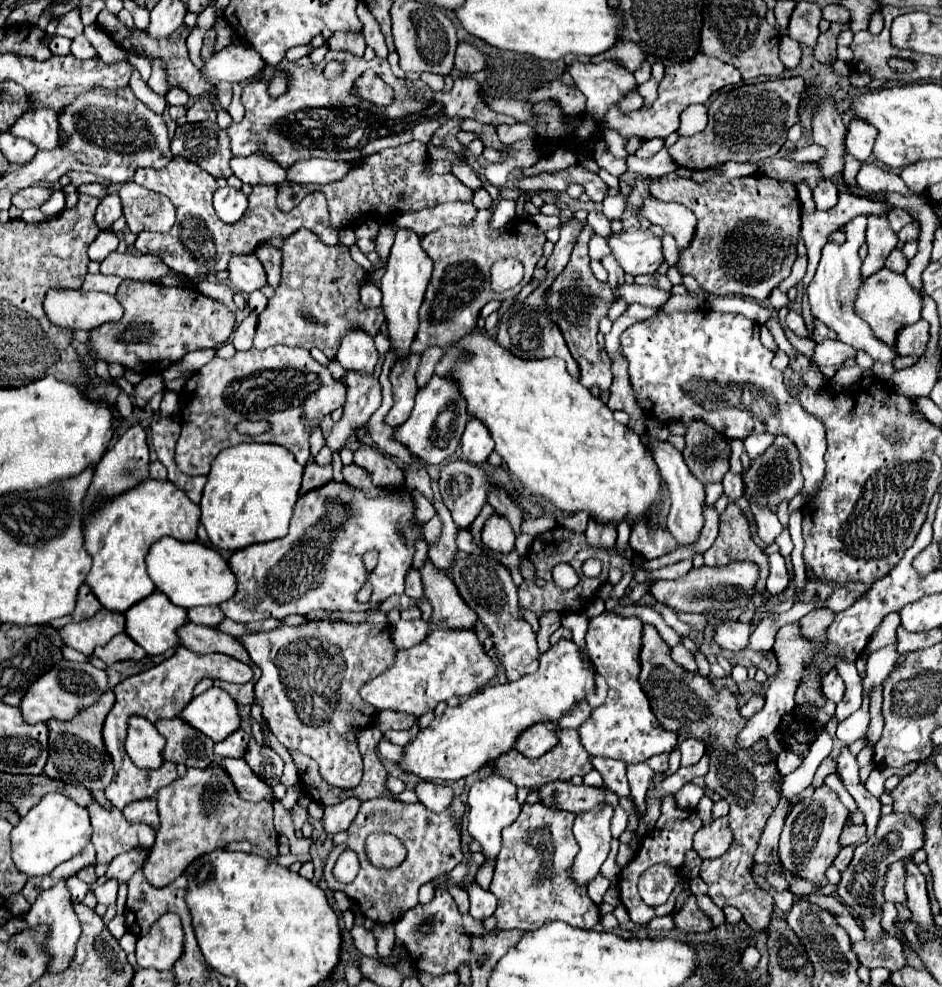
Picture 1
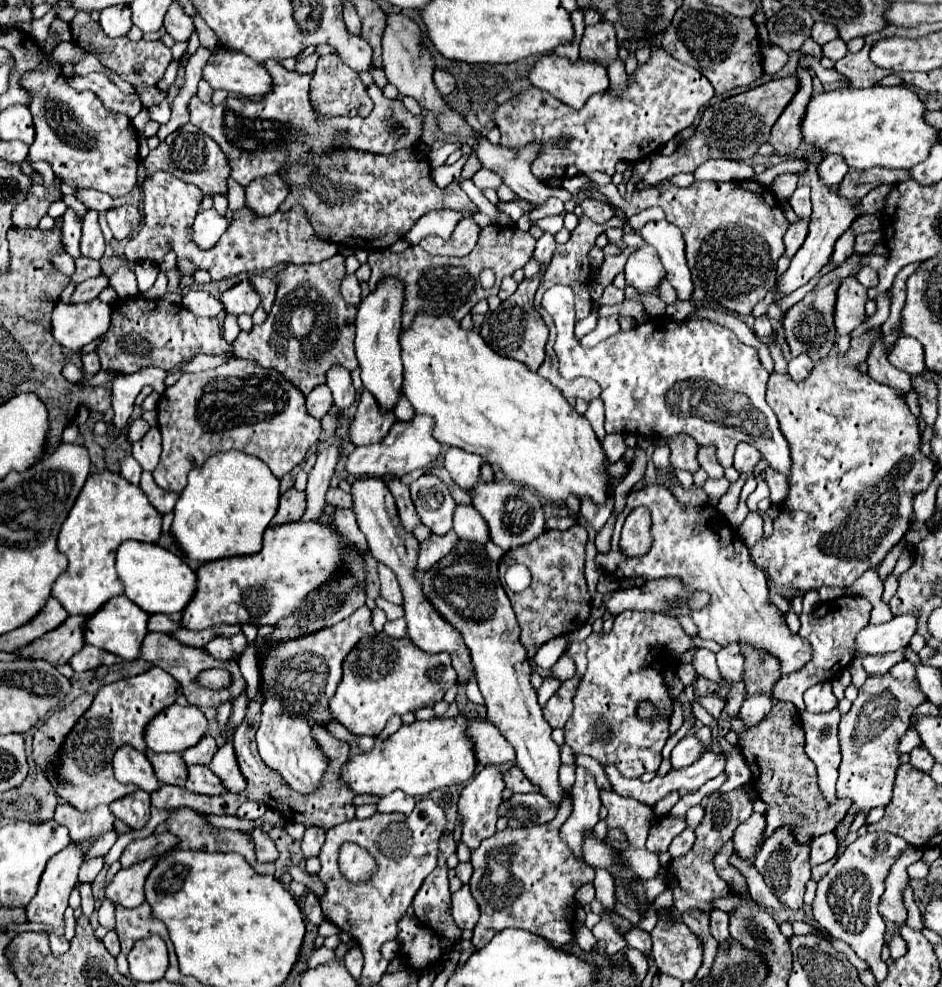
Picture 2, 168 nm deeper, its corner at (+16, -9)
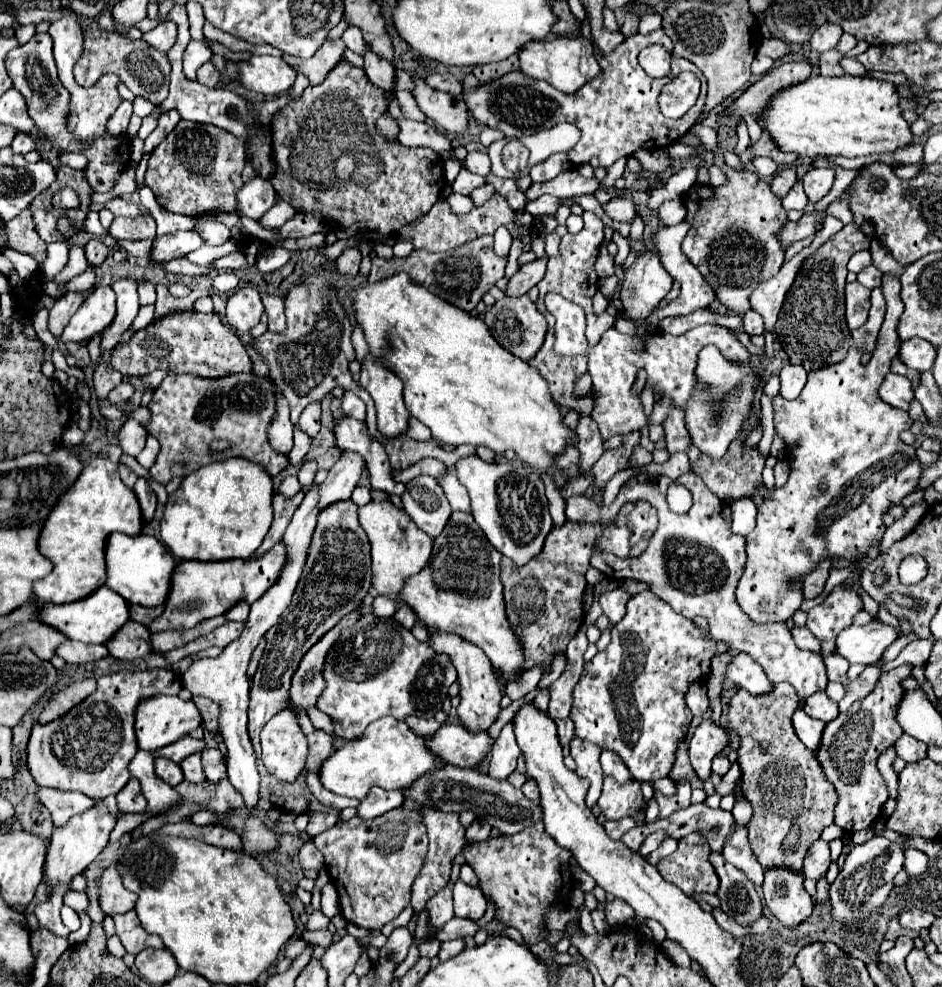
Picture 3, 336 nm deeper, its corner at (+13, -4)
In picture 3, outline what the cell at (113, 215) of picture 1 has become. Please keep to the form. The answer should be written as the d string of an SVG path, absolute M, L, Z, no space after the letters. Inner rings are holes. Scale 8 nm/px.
M89 240L87 248L85 248L85 256L91 266L101 266L105 262L105 258L109 256L109 248L101 240Z

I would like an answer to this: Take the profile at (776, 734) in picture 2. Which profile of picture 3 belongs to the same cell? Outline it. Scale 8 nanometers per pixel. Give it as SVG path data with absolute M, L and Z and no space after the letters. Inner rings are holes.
M783 682L777 684L775 690L769 696L755 698L747 694L747 690L739 690L729 704L729 724L739 734L741 746L737 750L737 762L741 768L741 792L753 806L753 818L749 820L749 842L751 848L761 862L765 870L771 868L789 868L795 872L801 872L803 858L811 844L821 836L823 828L833 824L833 810L837 804L837 794L831 782L825 780L823 770L819 762L815 760L815 754L799 742L799 738L793 732L791 716L797 710L799 696L791 688L791 684Z

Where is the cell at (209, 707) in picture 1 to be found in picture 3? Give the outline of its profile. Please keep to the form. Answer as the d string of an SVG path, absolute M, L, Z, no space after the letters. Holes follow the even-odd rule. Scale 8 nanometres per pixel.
M155 696L155 698L145 698L139 702L135 708L135 734L137 734L137 746L139 750L155 752L169 742L177 742L179 738L185 738L191 730L201 726L201 716L197 706L189 700L181 700L179 696Z

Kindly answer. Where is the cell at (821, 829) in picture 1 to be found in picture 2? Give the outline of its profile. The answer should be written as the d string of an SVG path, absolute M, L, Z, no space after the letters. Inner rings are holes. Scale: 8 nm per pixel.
M780 827L764 841L760 853L756 855L754 865L764 877L766 885L780 901L784 901L790 909L800 909L806 891L806 881L810 879L810 869L812 869L808 859L810 859L810 843L796 843L792 827Z

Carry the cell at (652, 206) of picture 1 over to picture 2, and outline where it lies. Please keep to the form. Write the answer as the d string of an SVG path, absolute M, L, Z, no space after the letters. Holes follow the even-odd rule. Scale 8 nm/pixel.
M662 219L662 221L646 223L640 229L640 235L648 245L652 245L658 251L658 257L666 269L666 279L676 289L678 299L690 299L694 285L684 257L682 231L676 225Z

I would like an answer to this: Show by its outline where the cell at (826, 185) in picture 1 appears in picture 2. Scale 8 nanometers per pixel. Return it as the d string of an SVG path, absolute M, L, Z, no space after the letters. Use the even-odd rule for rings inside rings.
M806 183L798 185L798 189L792 193L792 197L788 199L790 207L794 209L794 213L800 219L808 219L812 213L812 203L810 203L810 187Z

